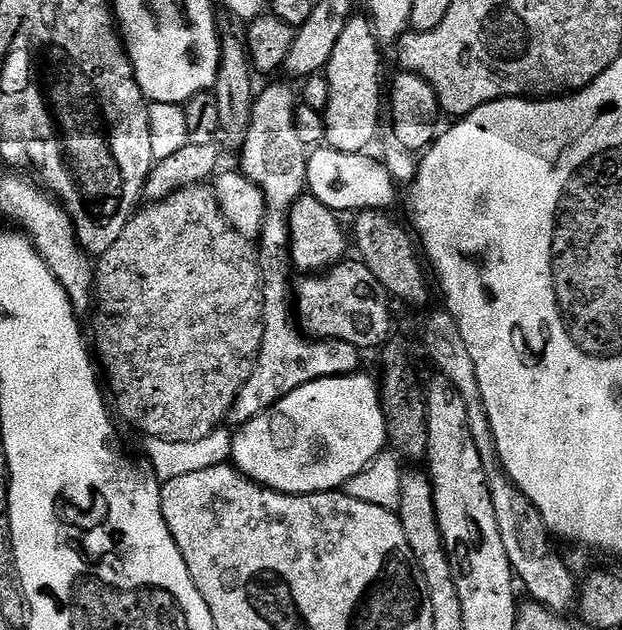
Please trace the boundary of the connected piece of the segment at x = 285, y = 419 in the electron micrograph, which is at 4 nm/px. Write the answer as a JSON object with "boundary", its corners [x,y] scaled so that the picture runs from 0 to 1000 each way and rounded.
{"boundary":[[[580,595],[534,597],[494,606],[494,613],[468,619],[468,625],[442,638],[442,644],[379,681],[375,694],[373,735],[400,762],[421,768],[424,775],[460,781],[469,787],[553,776],[556,765],[571,759],[571,752],[582,749],[622,711],[619,659],[608,605],[601,598],[598,603],[593,597]]]}

